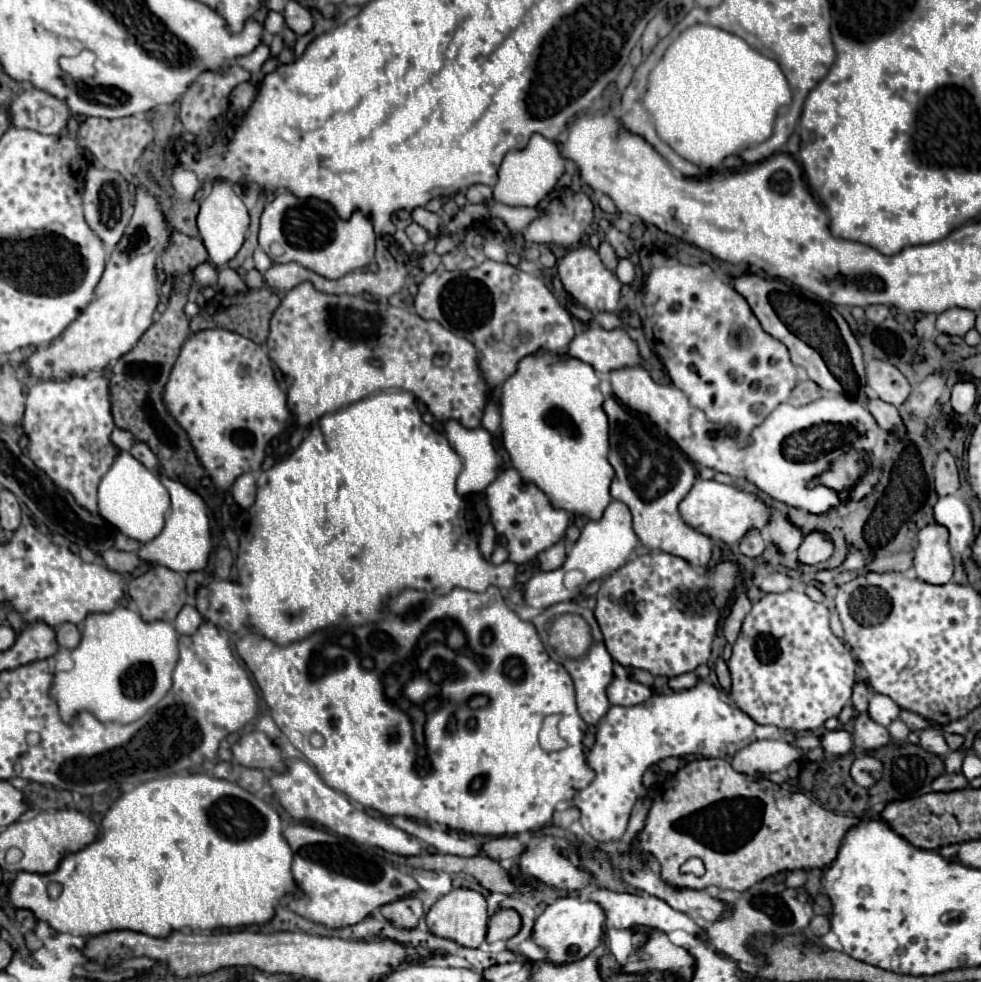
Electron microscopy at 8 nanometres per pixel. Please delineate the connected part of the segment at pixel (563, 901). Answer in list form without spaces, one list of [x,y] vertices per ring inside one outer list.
[[[566,896],[566,898],[558,898],[538,916],[532,940],[542,950],[548,952],[550,962],[556,962],[556,964],[574,962],[598,948],[604,936],[604,922],[606,922],[606,914],[596,902]]]

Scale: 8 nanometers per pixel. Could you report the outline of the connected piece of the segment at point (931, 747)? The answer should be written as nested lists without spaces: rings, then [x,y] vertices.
[[[924,728],[924,730],[918,730],[918,736],[920,736],[920,746],[932,754],[938,754],[938,756],[946,756],[950,752],[946,740],[944,740],[944,734],[938,732],[936,728]]]

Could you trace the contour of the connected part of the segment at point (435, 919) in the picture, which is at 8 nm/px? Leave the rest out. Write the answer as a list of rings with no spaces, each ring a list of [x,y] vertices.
[[[454,888],[448,894],[444,894],[440,900],[436,900],[436,904],[428,910],[426,924],[436,936],[452,938],[462,946],[480,946],[486,938],[486,928],[488,928],[488,902],[476,890]]]

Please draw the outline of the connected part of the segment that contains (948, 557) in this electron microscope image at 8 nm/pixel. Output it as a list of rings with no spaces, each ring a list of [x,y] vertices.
[[[930,524],[916,536],[918,546],[914,550],[916,576],[926,582],[950,582],[952,580],[952,554],[948,548],[948,532],[944,526]]]

